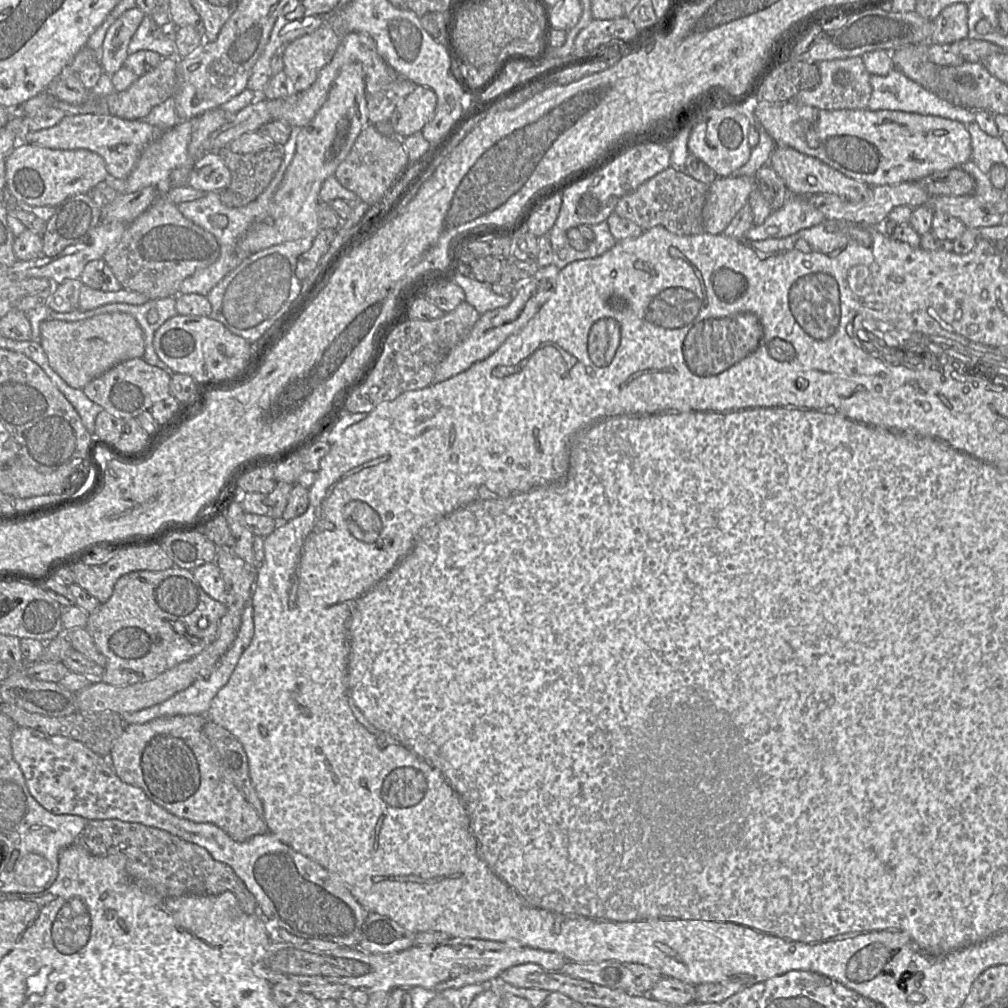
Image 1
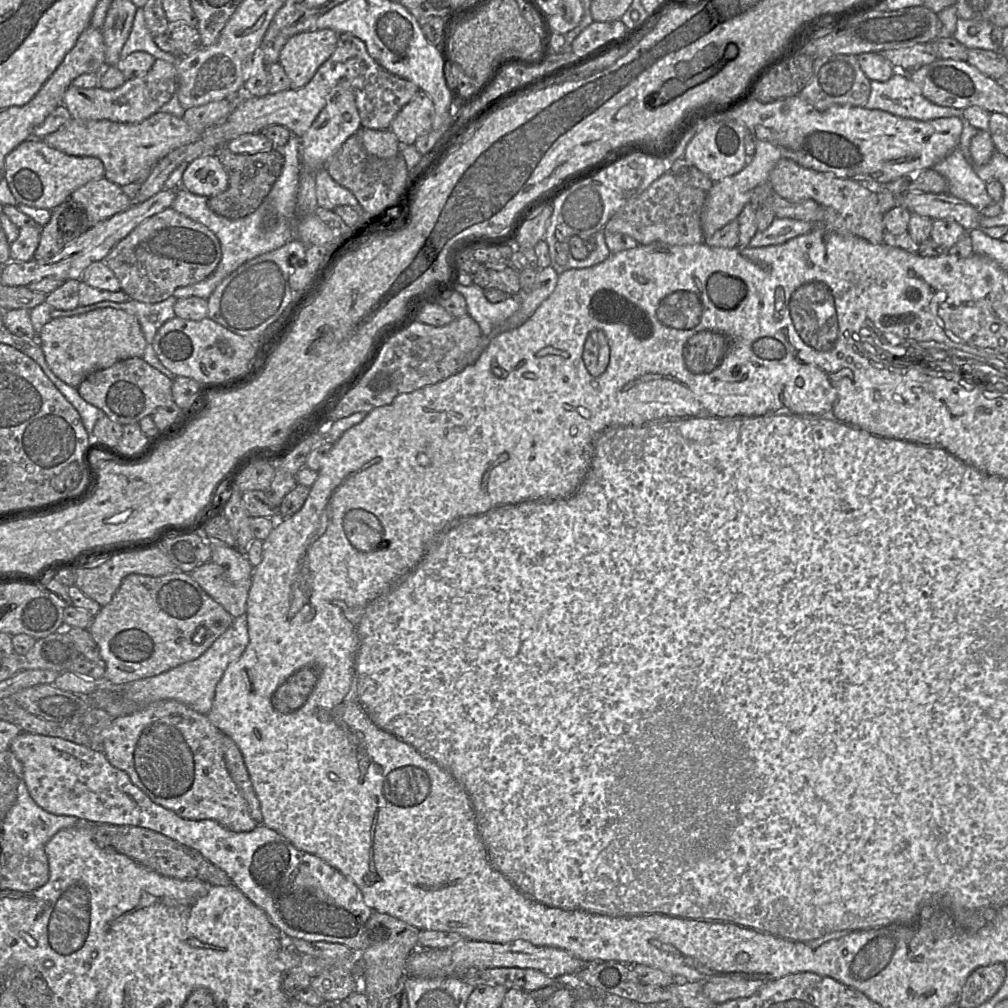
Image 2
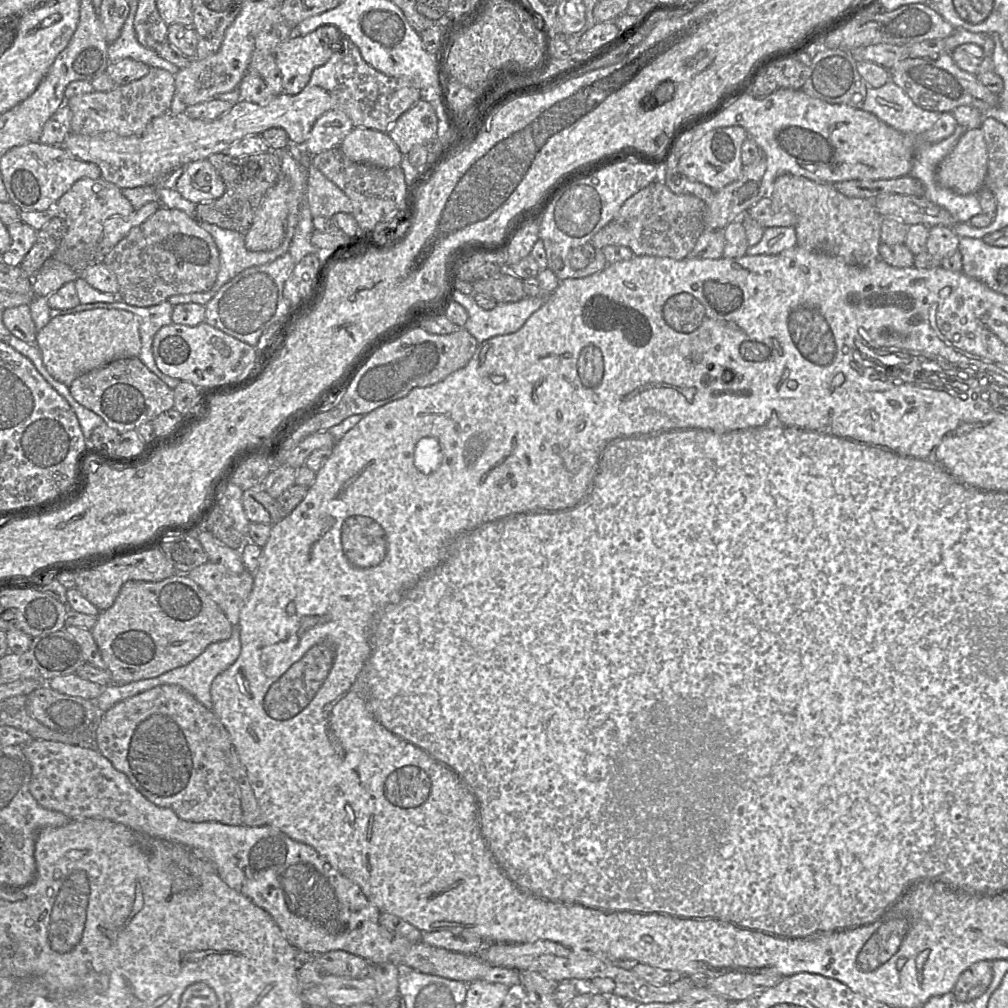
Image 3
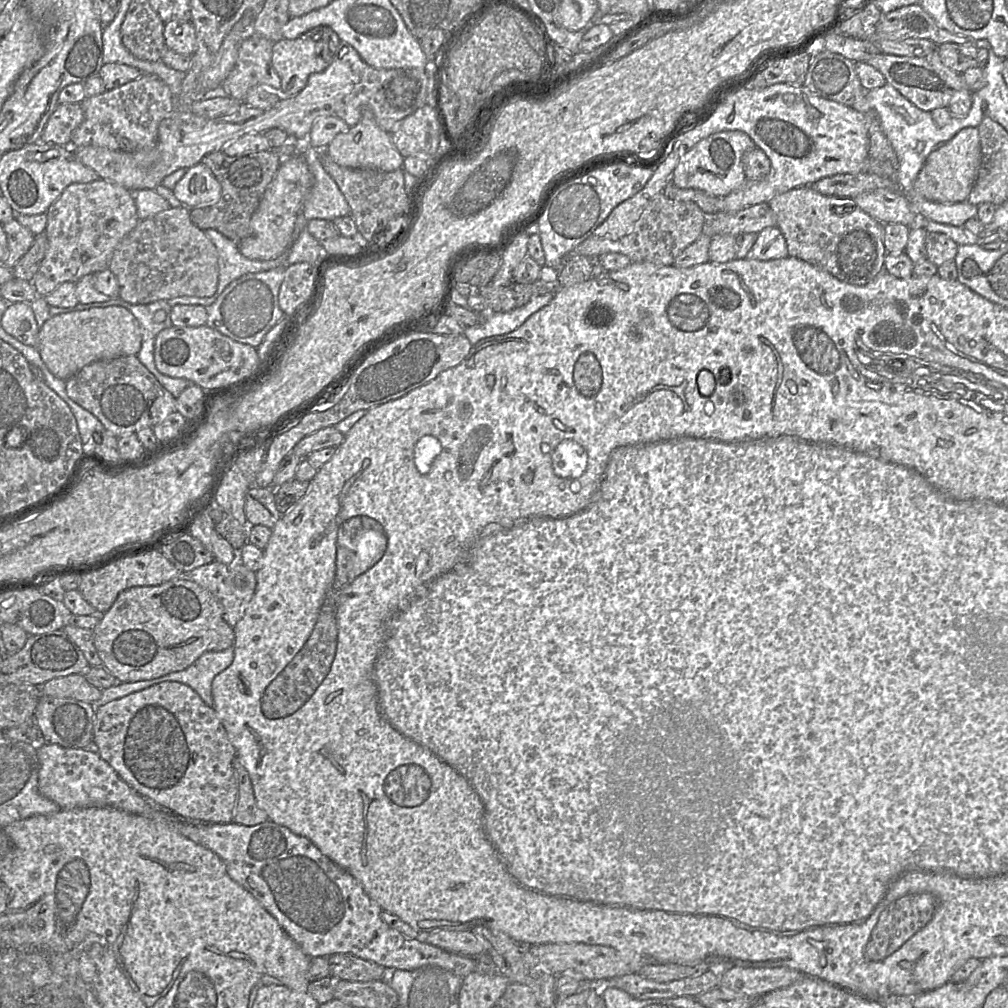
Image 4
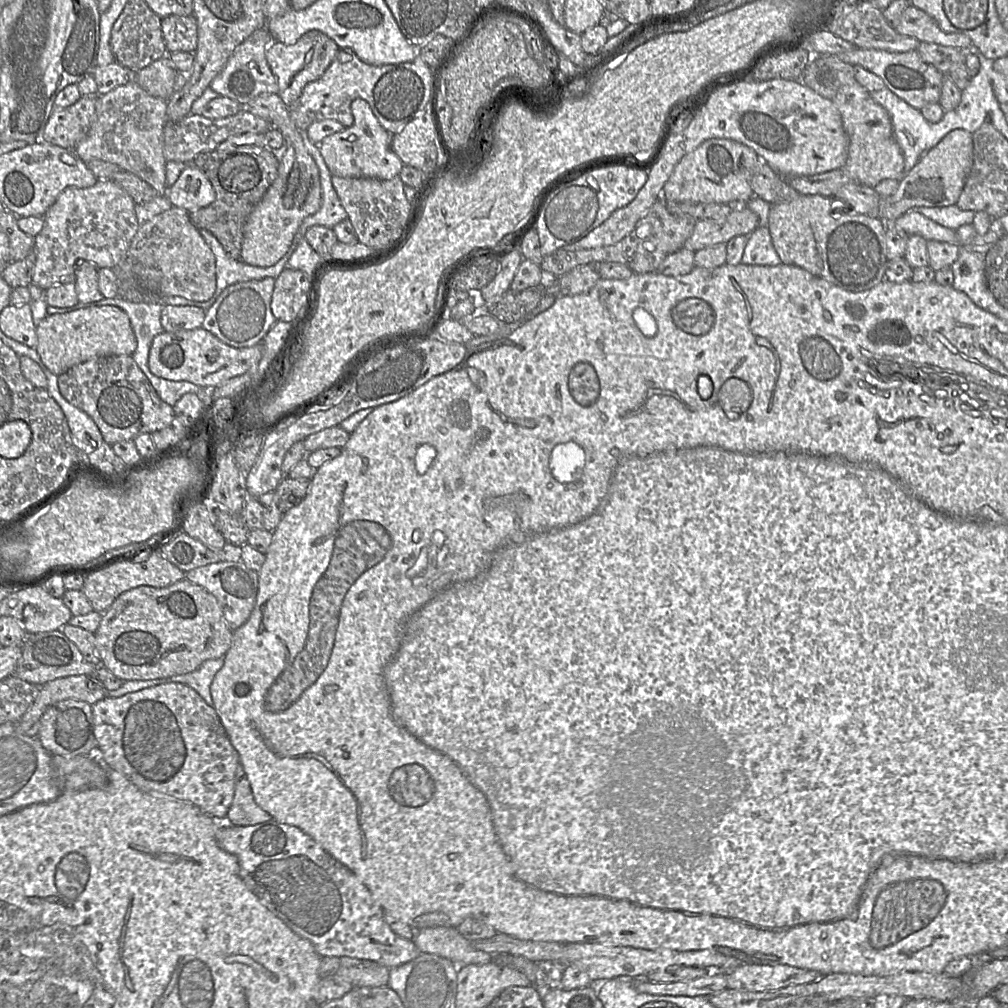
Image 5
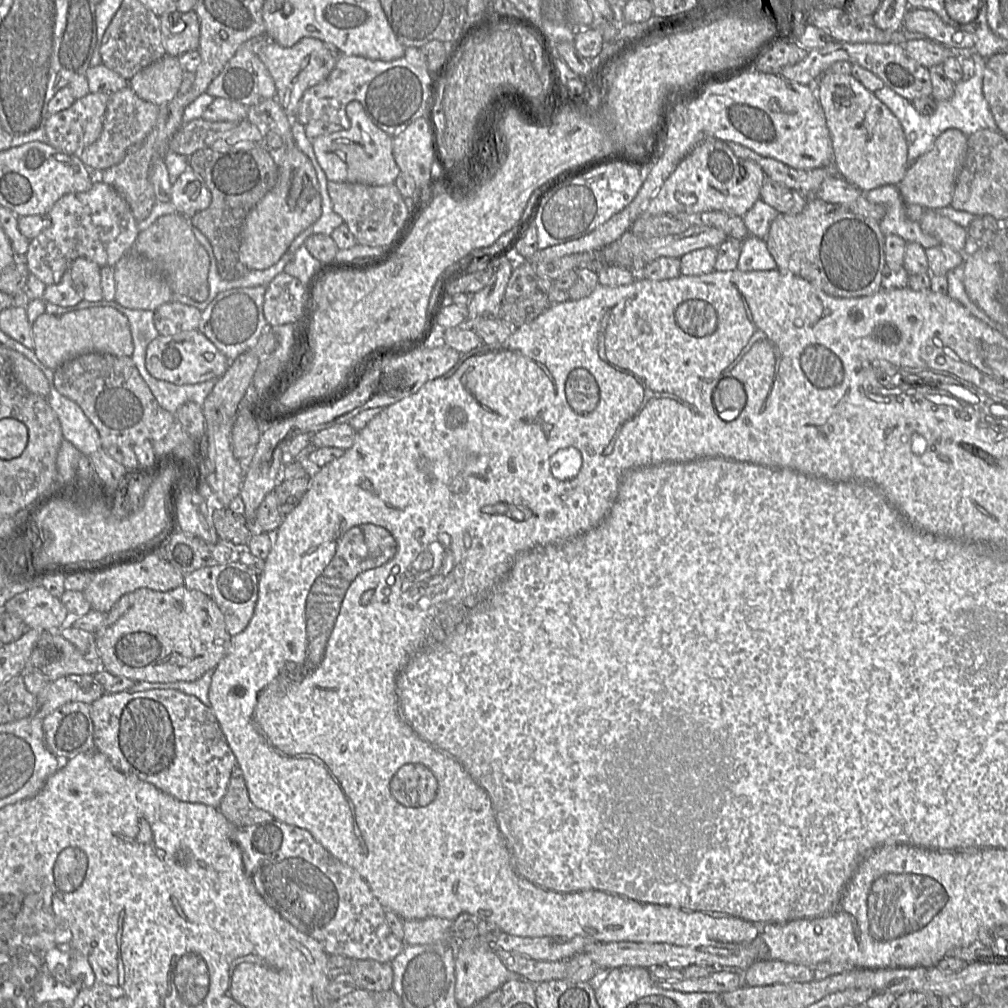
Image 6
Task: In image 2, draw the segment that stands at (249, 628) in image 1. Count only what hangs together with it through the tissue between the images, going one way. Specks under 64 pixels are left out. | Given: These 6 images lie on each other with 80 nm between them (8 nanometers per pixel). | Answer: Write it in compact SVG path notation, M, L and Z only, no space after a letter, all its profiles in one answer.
M247 616L233 619L230 627L197 659L181 664L157 676L147 677L124 686L111 686L115 698L104 706L114 718L130 715L159 700L177 700L193 710L207 715L211 710L215 690L228 665L240 658L249 643Z

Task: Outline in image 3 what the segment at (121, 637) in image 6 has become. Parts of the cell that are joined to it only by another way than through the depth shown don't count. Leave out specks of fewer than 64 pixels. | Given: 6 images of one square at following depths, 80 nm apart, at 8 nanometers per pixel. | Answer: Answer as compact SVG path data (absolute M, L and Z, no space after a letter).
M177 571L177 574L157 582L125 582L114 604L107 610L100 611L91 632L111 675L111 684L126 684L155 678L187 665L209 644L228 639L232 629L233 624L212 597L187 574Z

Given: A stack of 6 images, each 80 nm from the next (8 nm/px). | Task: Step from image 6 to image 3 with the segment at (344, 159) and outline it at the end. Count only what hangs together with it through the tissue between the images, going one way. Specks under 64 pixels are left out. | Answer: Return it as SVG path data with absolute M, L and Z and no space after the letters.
M353 128L339 145L350 160L390 169L400 165L402 154L385 132L368 128Z

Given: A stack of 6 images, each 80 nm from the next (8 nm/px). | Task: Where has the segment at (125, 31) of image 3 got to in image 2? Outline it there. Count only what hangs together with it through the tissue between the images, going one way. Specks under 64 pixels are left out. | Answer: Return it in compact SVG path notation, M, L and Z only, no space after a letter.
M137 7L132 29L121 50L120 58L124 59L131 53L137 51L147 52L151 54L156 60L165 60L166 62L169 62L175 66L178 65L180 60L180 58L161 50L157 46L154 37L146 27L143 8L139 7Z

